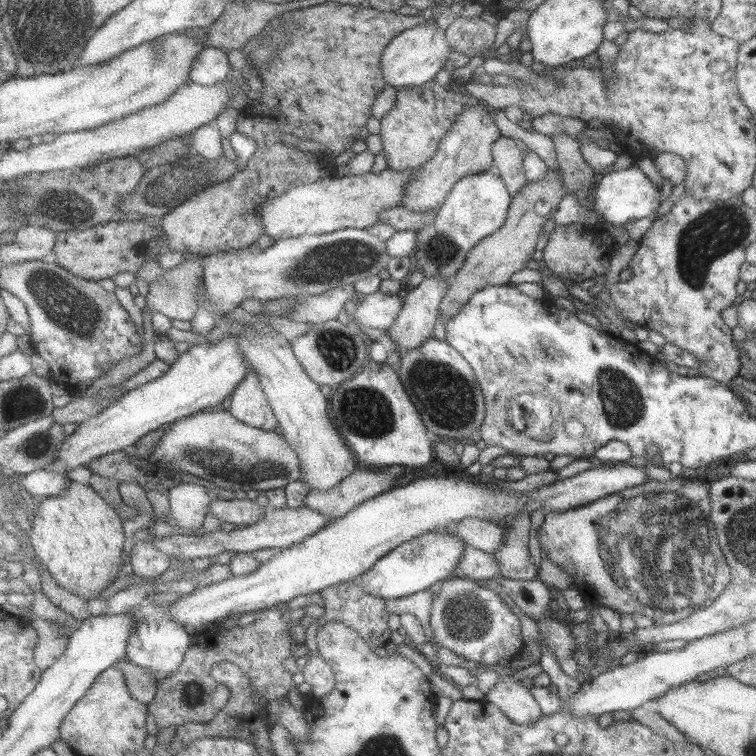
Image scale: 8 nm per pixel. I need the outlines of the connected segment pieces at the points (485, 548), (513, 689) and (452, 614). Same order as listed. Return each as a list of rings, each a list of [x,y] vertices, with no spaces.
[[[464,518],[451,522],[443,528],[450,533],[455,533],[465,542],[465,546],[477,548],[482,552],[493,554],[501,548],[504,538],[504,526],[477,518]]]
[[[510,675],[500,677],[499,682],[484,695],[484,699],[494,704],[515,724],[530,725],[542,715],[529,690]]]
[[[452,575],[442,583],[431,601],[429,620],[439,646],[467,660],[473,660],[478,665],[507,663],[517,658],[524,646],[519,621],[500,596],[464,577]]]

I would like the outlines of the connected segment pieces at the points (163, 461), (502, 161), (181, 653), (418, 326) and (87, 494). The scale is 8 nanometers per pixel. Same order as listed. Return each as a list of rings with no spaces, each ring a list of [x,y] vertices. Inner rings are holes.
[[[203,410],[189,417],[179,419],[165,428],[148,460],[161,468],[187,472],[207,480],[216,488],[229,489],[235,493],[250,490],[265,491],[284,488],[293,480],[300,480],[302,475],[300,456],[293,450],[288,440],[278,430],[266,431],[239,420],[228,410]]]
[[[501,136],[493,142],[491,154],[492,169],[497,172],[506,184],[509,198],[513,198],[526,181],[522,167],[522,153],[513,139]]]
[[[144,600],[137,609],[133,609],[133,614],[139,618],[139,625],[133,629],[128,644],[128,660],[130,663],[142,666],[150,670],[158,682],[169,679],[185,660],[186,652],[192,646],[191,636],[185,627],[175,623],[173,617],[169,615],[168,608],[158,602]]]
[[[424,276],[422,281],[403,297],[402,311],[386,335],[386,342],[393,343],[399,353],[409,352],[413,348],[417,349],[425,342],[424,340],[432,338],[433,324],[438,320],[440,303],[448,290],[449,280]]]
[[[72,480],[66,491],[60,495],[42,498],[40,505],[31,511],[30,523],[31,544],[38,559],[47,566],[56,584],[71,594],[87,601],[97,598],[101,591],[111,586],[120,574],[125,572],[124,562],[121,561],[123,546],[127,540],[123,519],[111,503],[107,504],[95,492],[91,484],[81,484]]]

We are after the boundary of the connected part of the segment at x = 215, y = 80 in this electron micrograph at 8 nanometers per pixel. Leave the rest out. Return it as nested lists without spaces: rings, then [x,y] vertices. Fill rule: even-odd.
[[[209,45],[200,52],[200,58],[195,61],[191,71],[191,82],[207,87],[215,87],[215,84],[225,83],[229,80],[231,64],[225,49]]]

